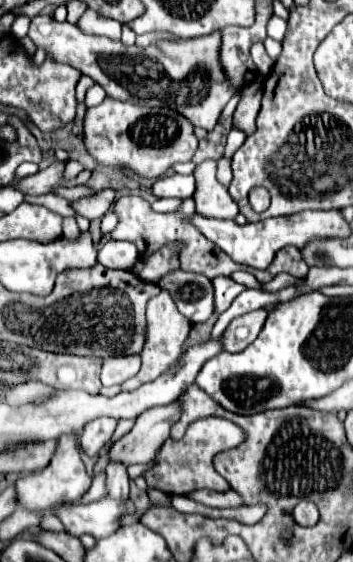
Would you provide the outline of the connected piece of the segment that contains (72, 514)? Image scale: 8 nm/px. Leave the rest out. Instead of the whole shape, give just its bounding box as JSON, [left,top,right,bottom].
[57,463,129,539]

